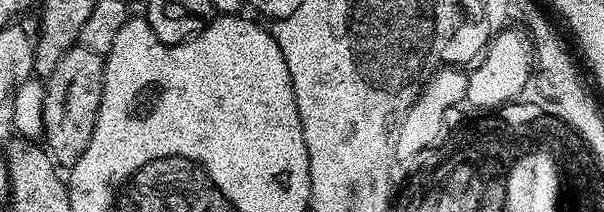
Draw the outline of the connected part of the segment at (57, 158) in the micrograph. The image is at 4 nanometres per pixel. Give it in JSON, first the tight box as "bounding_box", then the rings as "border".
{"bounding_box":[43,43,105,167],"border":[[[79,43],[72,46],[58,59],[58,67],[43,78],[44,83],[44,132],[43,144],[53,161],[60,167],[71,167],[82,159],[82,151],[90,147],[98,107],[102,103],[105,54],[90,51]]]}

